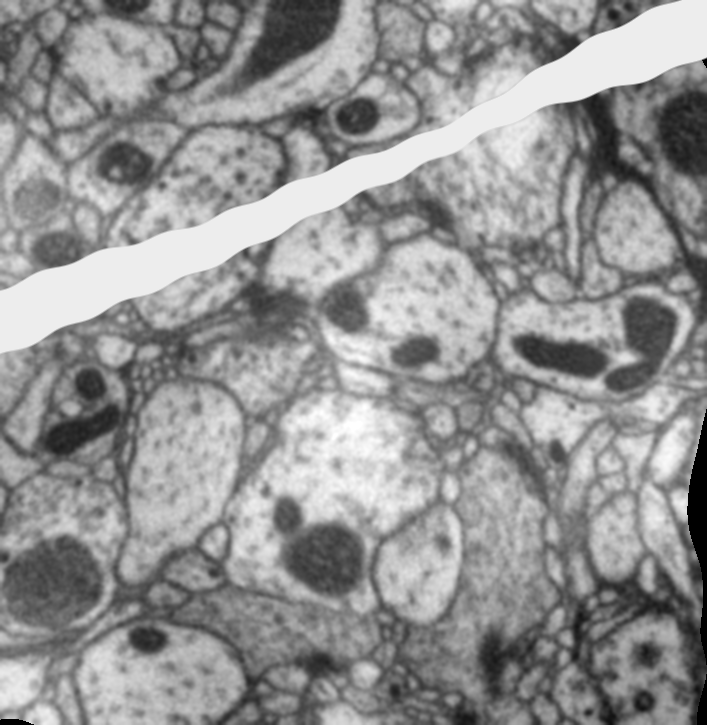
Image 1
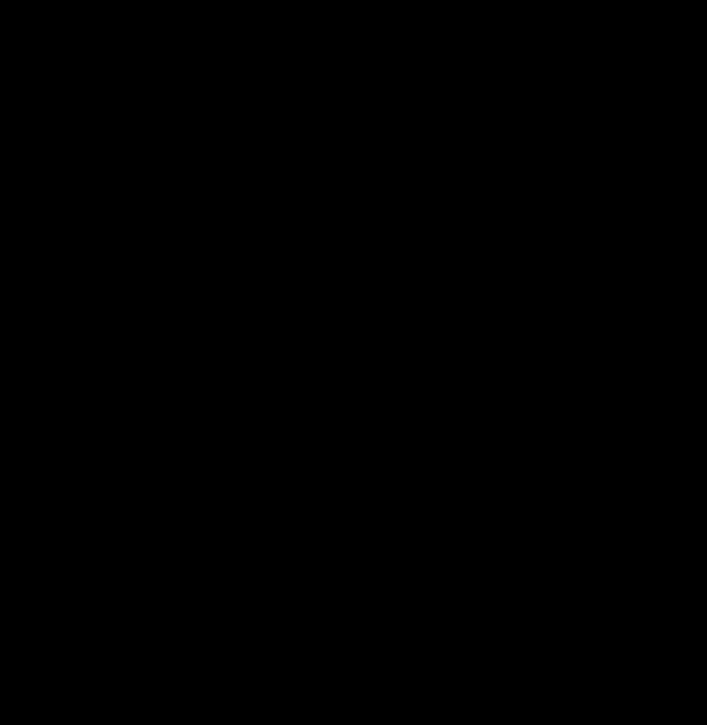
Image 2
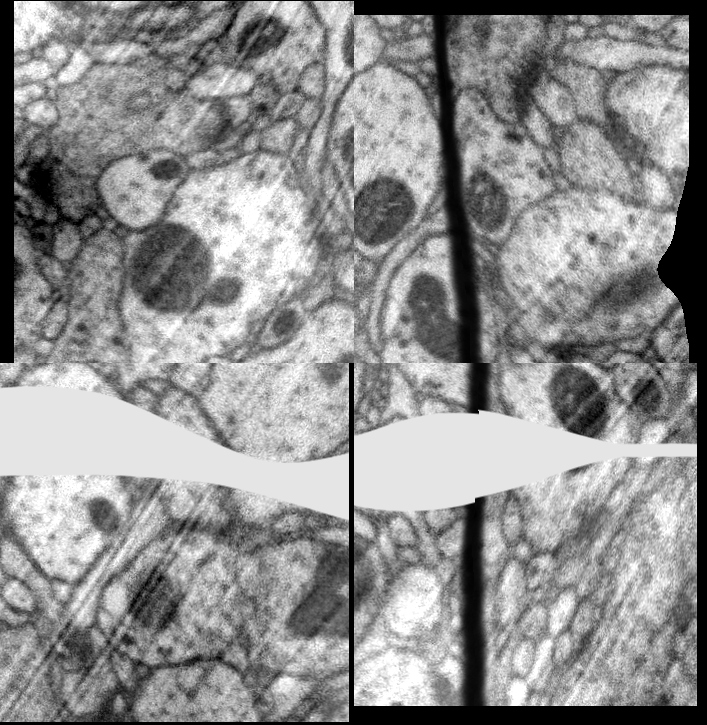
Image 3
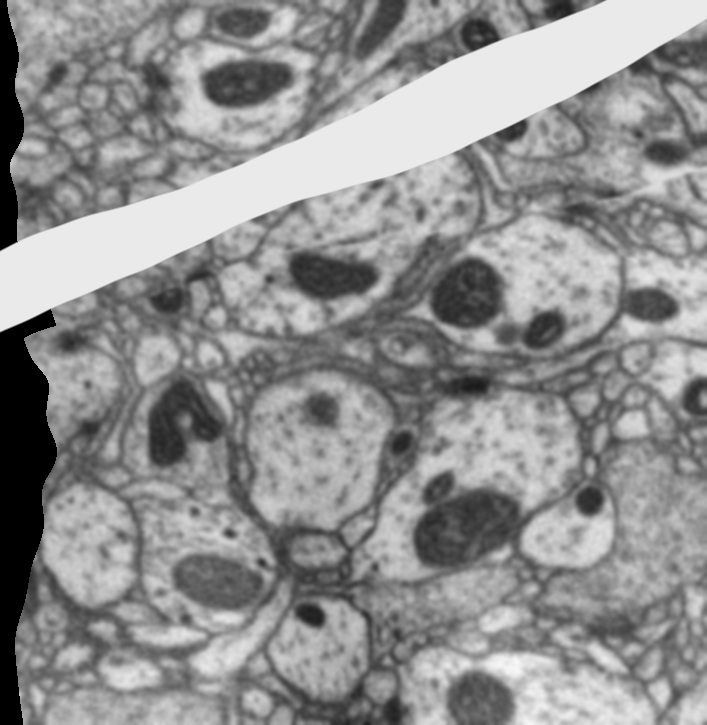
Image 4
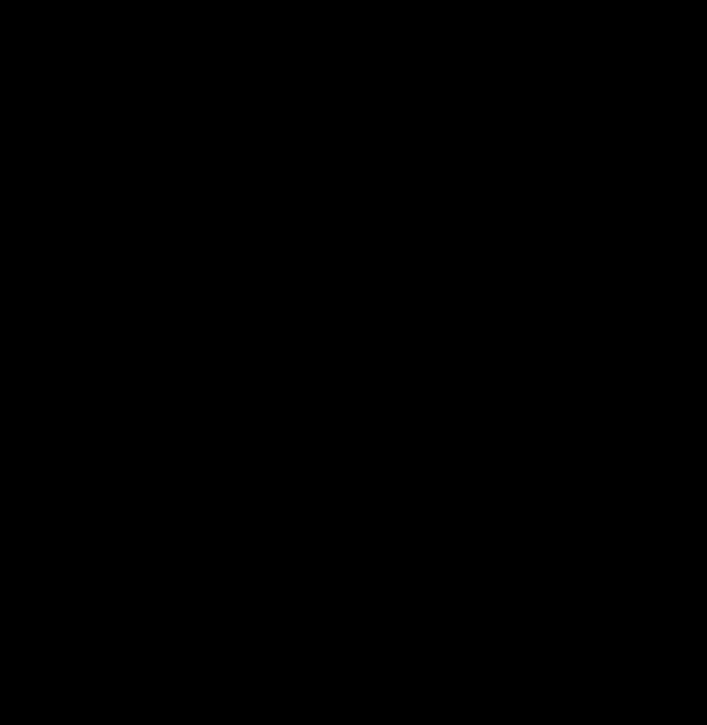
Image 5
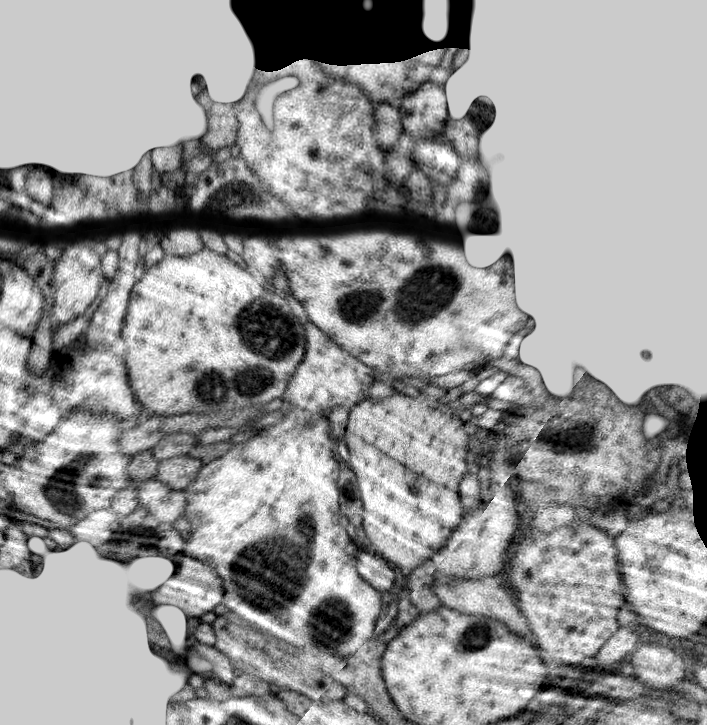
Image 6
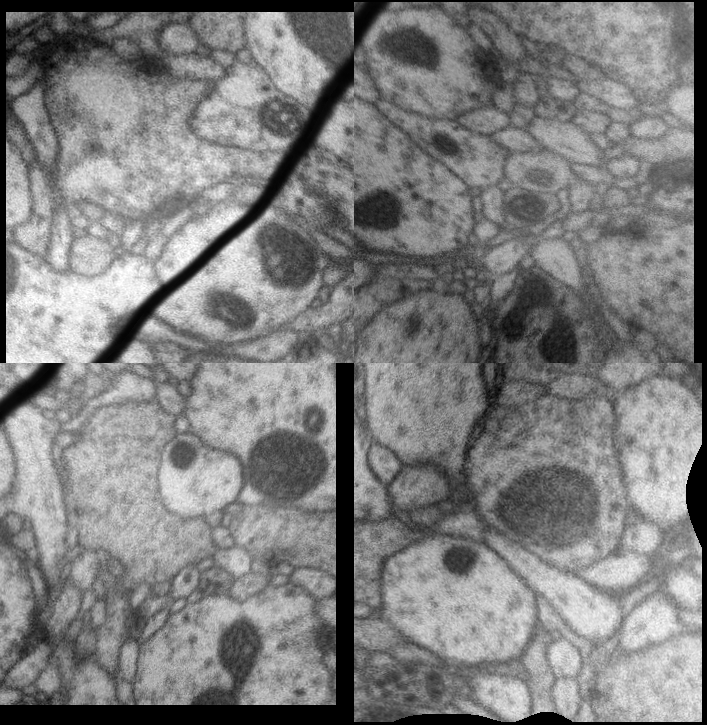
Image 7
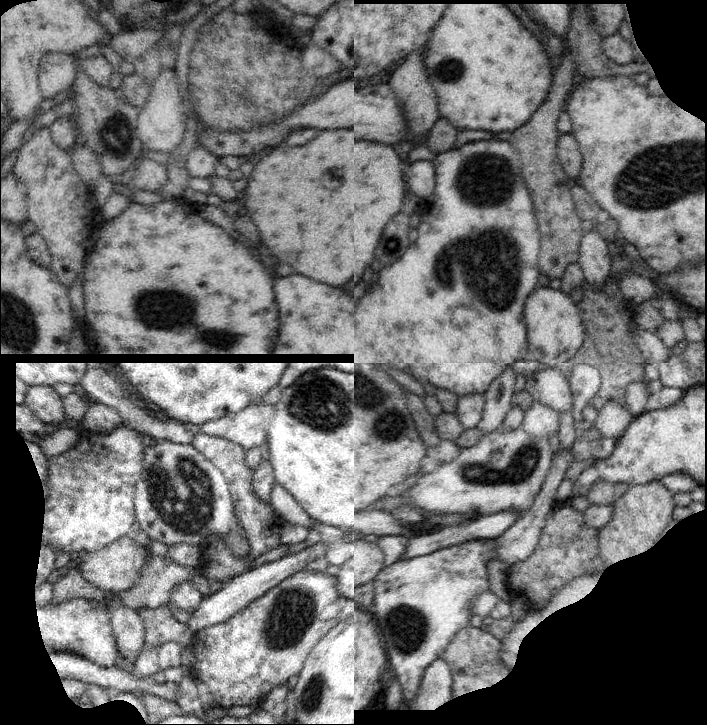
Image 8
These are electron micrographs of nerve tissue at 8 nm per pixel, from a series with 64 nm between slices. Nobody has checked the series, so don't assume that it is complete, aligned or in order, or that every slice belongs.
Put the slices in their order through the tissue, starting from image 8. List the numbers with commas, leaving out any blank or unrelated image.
8, 6, 3, 4, 7, 1

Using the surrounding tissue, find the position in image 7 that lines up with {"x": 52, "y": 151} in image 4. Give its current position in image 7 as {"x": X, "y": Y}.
{"x": 624, "y": 133}

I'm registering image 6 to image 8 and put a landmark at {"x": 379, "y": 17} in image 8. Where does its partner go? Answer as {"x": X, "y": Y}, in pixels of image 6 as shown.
{"x": 577, "y": 596}

